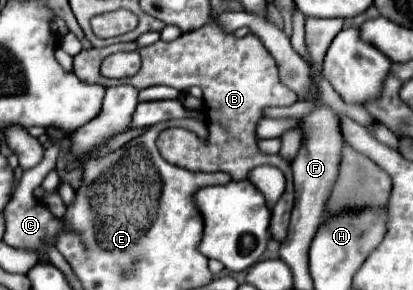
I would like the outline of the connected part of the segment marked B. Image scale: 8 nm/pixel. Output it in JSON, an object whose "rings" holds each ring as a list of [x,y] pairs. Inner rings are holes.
{"rings":[[[209,22],[207,26],[181,34],[173,42],[155,42],[151,46],[139,46],[137,42],[125,42],[125,44],[115,44],[107,48],[91,48],[83,50],[73,58],[73,68],[75,76],[81,82],[87,84],[99,84],[99,86],[115,86],[115,84],[131,84],[137,90],[165,84],[171,86],[179,92],[189,90],[191,86],[199,86],[203,90],[203,100],[205,108],[209,112],[207,120],[207,138],[199,138],[195,132],[189,132],[185,128],[169,128],[163,130],[157,138],[157,148],[161,156],[181,168],[193,170],[193,172],[227,172],[235,181],[248,179],[249,172],[261,164],[271,164],[277,166],[285,178],[287,178],[287,188],[283,196],[277,200],[273,206],[273,216],[271,216],[271,238],[277,240],[279,244],[287,236],[287,226],[293,210],[293,178],[291,178],[291,164],[289,160],[281,158],[279,154],[263,154],[257,146],[259,136],[257,136],[257,124],[263,118],[263,110],[269,106],[291,106],[293,102],[299,100],[299,96],[283,86],[279,82],[279,72],[273,56],[269,50],[263,46],[263,42],[255,34],[247,34],[245,38],[237,38],[231,32],[225,32],[219,24]],[[137,50],[141,54],[141,70],[133,78],[125,80],[109,80],[99,74],[99,64],[105,56],[115,54],[115,52],[133,52]]]}

